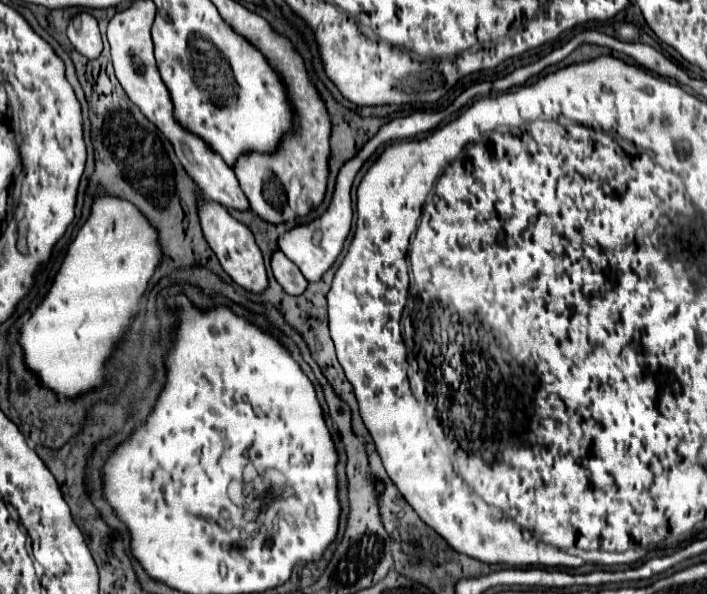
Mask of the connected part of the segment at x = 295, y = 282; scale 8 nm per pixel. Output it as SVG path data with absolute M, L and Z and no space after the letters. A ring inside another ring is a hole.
M276 250L270 258L270 266L274 272L274 278L278 280L278 284L288 292L288 294L302 294L308 286L306 278L302 276L302 272L298 270L296 264L292 264L282 250Z

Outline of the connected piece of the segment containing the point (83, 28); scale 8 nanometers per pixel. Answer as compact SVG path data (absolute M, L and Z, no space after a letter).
M80 12L70 20L68 38L70 38L72 46L90 60L98 58L102 52L102 38L100 38L98 22L88 12Z

